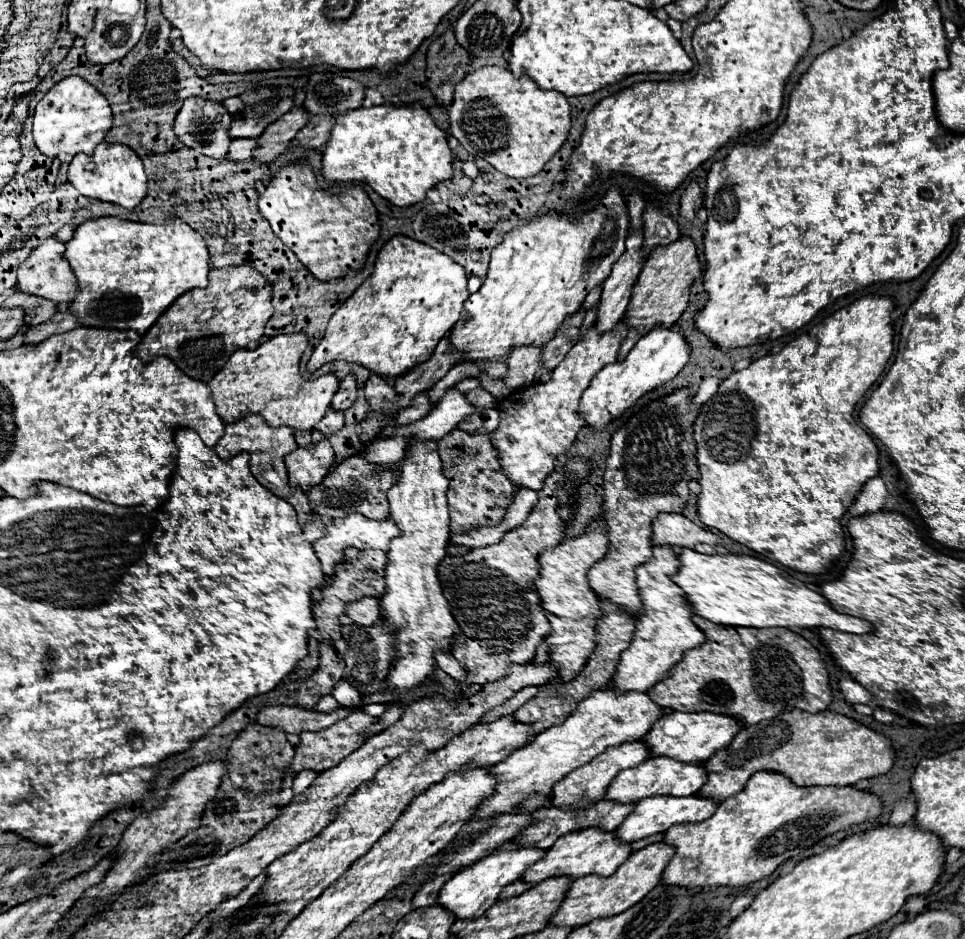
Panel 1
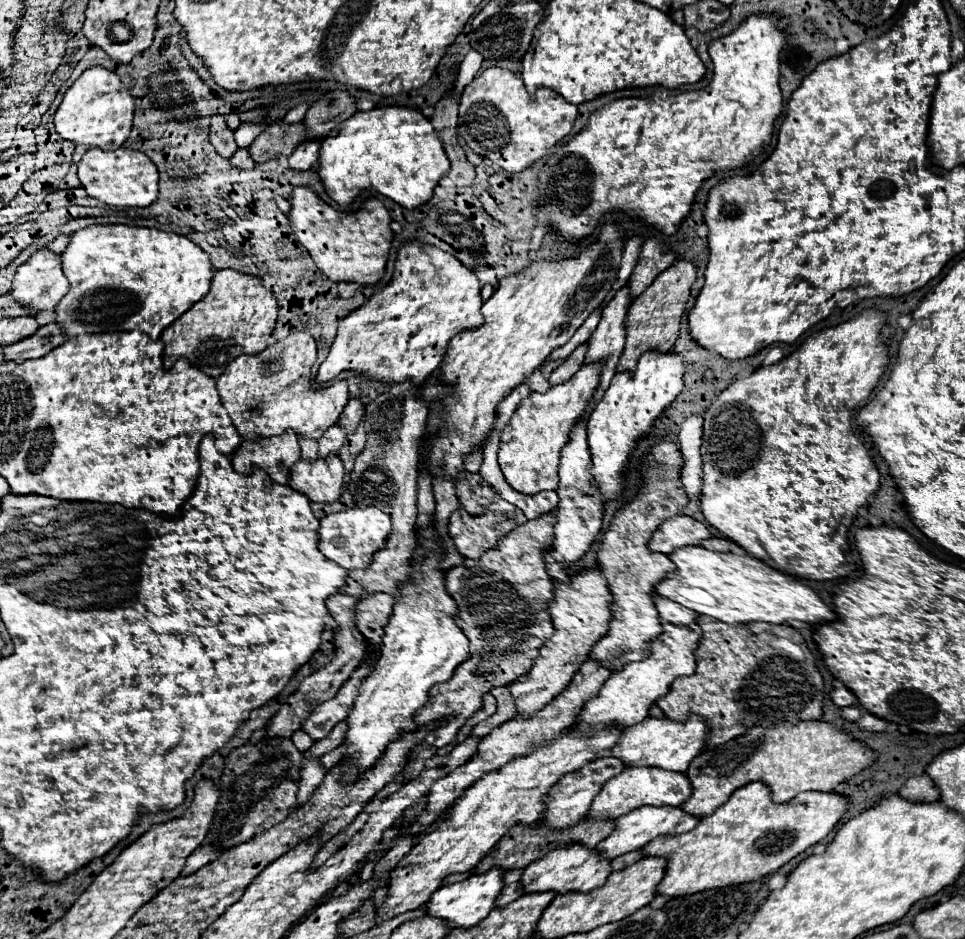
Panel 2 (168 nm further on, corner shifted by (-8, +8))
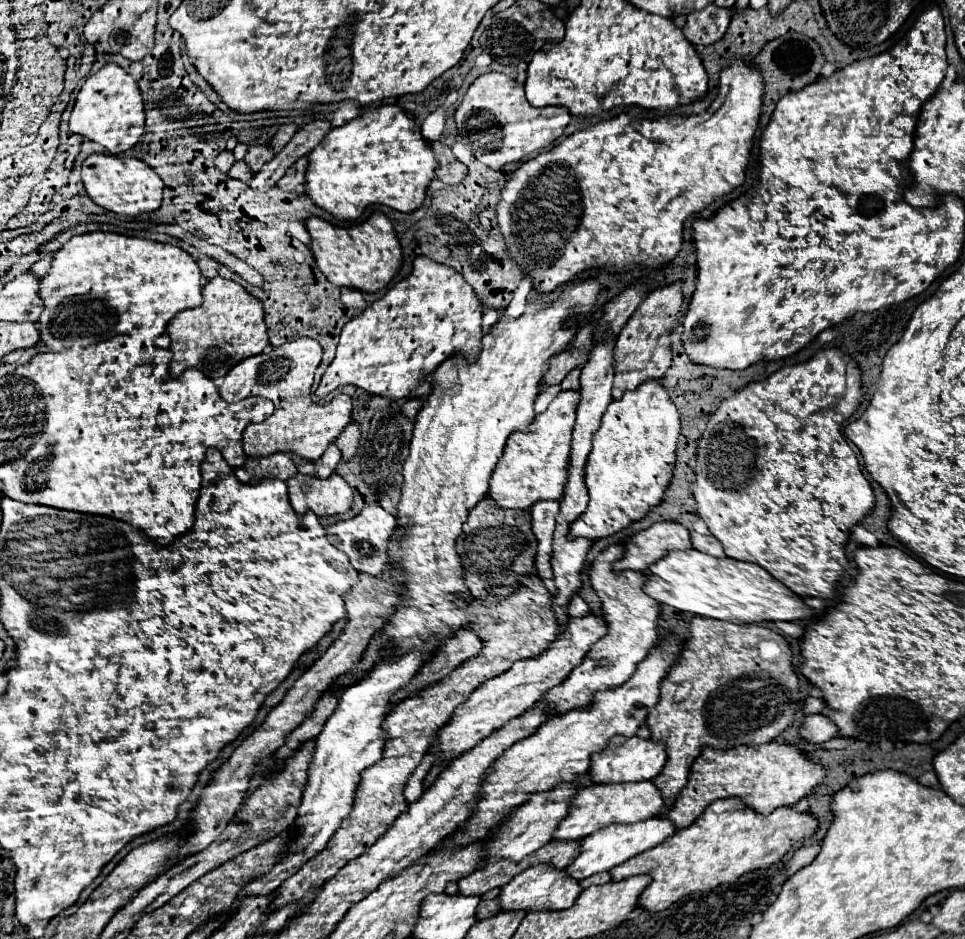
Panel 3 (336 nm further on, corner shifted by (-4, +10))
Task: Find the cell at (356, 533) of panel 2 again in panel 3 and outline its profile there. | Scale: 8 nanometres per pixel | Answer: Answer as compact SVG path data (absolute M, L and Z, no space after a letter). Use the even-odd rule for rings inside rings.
M368 504L366 508L362 508L362 512L358 516L338 522L338 524L330 526L326 532L328 532L328 542L332 542L338 550L348 554L352 566L358 572L378 576L388 562L386 544L388 544L388 538L394 528L396 528L396 518L392 514L388 514L380 504Z

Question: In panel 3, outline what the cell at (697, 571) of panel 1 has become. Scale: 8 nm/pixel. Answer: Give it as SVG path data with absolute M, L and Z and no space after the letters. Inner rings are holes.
M694 548L674 550L648 566L648 580L644 592L660 604L668 604L680 612L692 612L706 618L728 620L734 624L764 622L764 620L804 620L810 616L810 608L804 600L782 582L770 576L764 568L752 562L740 562L730 558L706 556Z

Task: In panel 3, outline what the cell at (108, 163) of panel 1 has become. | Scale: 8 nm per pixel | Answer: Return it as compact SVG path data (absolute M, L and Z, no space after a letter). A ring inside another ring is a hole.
M92 154L84 160L82 180L84 180L84 188L86 188L88 196L92 198L92 202L96 202L98 206L102 206L114 214L122 214L122 216L150 214L150 212L158 210L162 204L164 182L148 164L144 164L142 160L136 160L136 158Z

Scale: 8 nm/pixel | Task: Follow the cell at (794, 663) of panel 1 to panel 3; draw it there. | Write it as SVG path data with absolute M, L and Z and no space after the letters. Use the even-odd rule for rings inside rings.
M694 618L690 624L690 636L686 640L686 646L678 660L668 670L664 682L660 684L660 698L658 704L648 712L646 724L650 728L650 738L654 742L664 742L668 760L664 764L664 770L652 780L656 782L656 788L664 796L664 810L658 816L664 816L674 800L678 798L680 790L688 782L688 772L692 762L698 758L700 750L710 746L716 750L728 750L742 744L764 744L776 738L786 726L794 722L794 714L798 712L798 706L802 700L798 698L798 686L800 680L792 670L792 652L788 642L776 634L774 630L768 630L758 624L732 624L722 620L708 620L708 618ZM762 642L774 642L780 650L776 658L766 658L762 654L760 644Z

